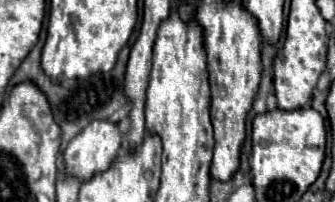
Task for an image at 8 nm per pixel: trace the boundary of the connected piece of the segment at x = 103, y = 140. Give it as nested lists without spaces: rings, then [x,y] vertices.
[[[108,120],[90,122],[78,136],[70,140],[64,156],[64,176],[76,176],[80,182],[102,174],[120,154],[124,136],[118,126]]]

